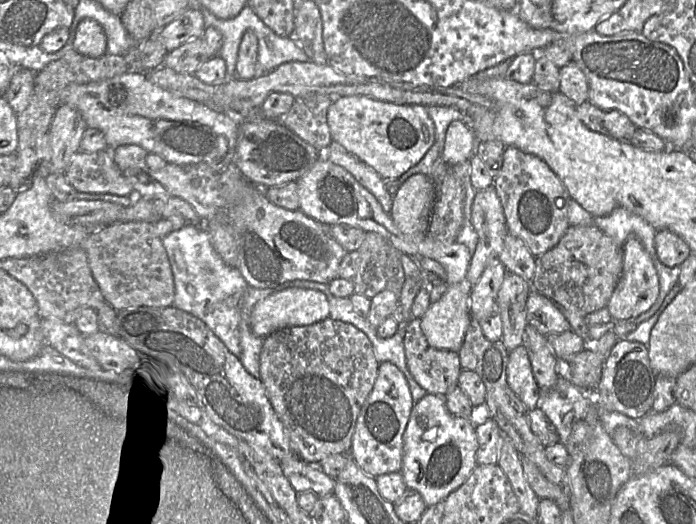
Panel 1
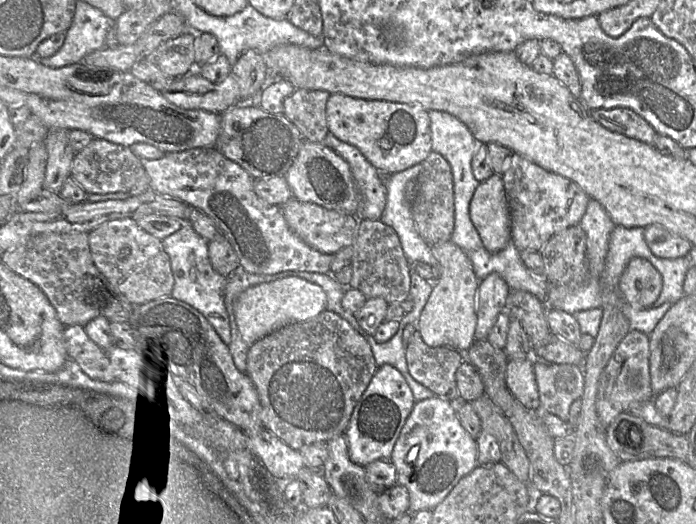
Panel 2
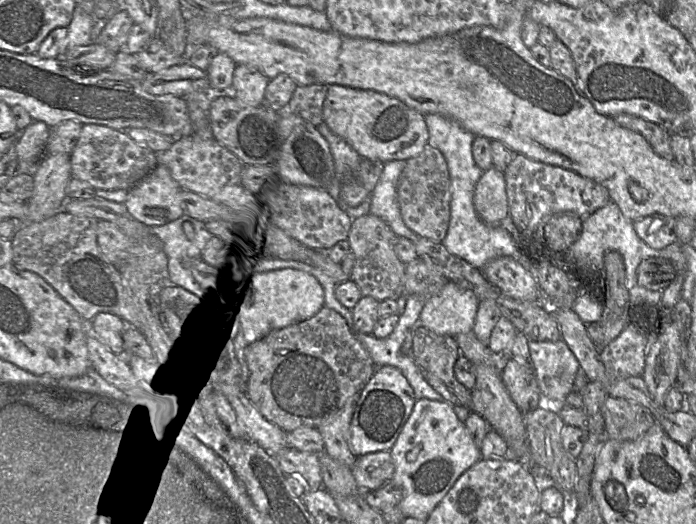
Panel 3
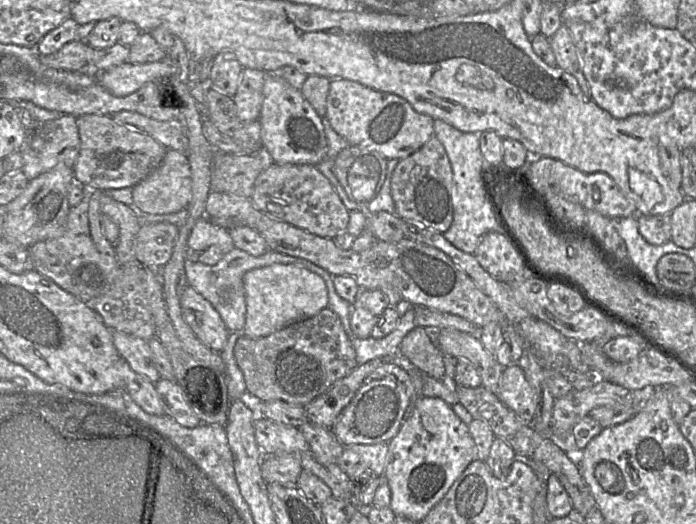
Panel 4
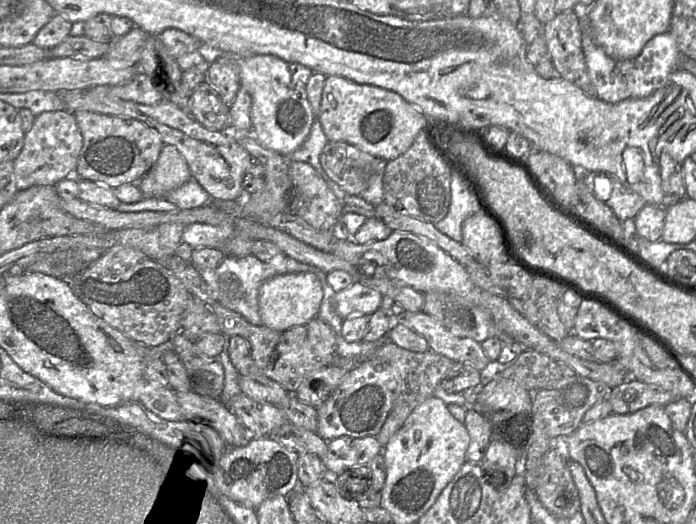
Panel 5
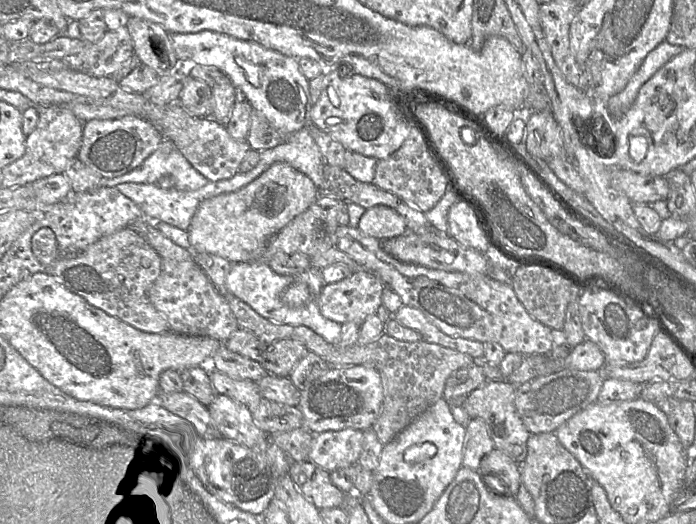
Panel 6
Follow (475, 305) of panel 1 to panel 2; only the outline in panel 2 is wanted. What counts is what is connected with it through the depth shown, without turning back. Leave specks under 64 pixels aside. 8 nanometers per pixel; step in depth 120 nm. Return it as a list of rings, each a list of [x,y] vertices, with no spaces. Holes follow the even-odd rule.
[[[495,272],[479,281],[476,298],[475,340],[487,339],[498,315],[508,310],[511,291],[506,281]]]

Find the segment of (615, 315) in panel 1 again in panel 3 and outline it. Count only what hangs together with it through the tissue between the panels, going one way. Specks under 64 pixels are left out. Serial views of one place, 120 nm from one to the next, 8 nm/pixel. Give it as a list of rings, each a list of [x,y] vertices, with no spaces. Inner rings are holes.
[[[650,257],[637,268],[637,283],[650,291],[663,291],[677,278],[672,262],[663,257]]]

